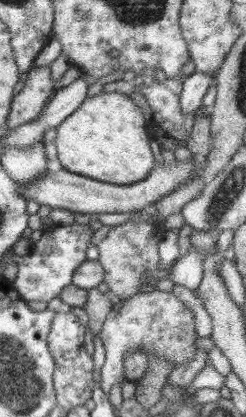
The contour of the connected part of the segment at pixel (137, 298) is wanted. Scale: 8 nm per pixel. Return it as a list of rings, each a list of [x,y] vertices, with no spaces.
[[[146,289],[129,299],[118,303],[118,306],[107,315],[100,332],[106,350],[105,361],[101,368],[101,389],[107,395],[116,384],[122,384],[127,380],[125,354],[133,348],[141,346],[148,357],[155,354],[174,364],[174,367],[189,360],[194,362],[193,358],[199,352],[194,345],[197,338],[194,314],[172,291]]]

